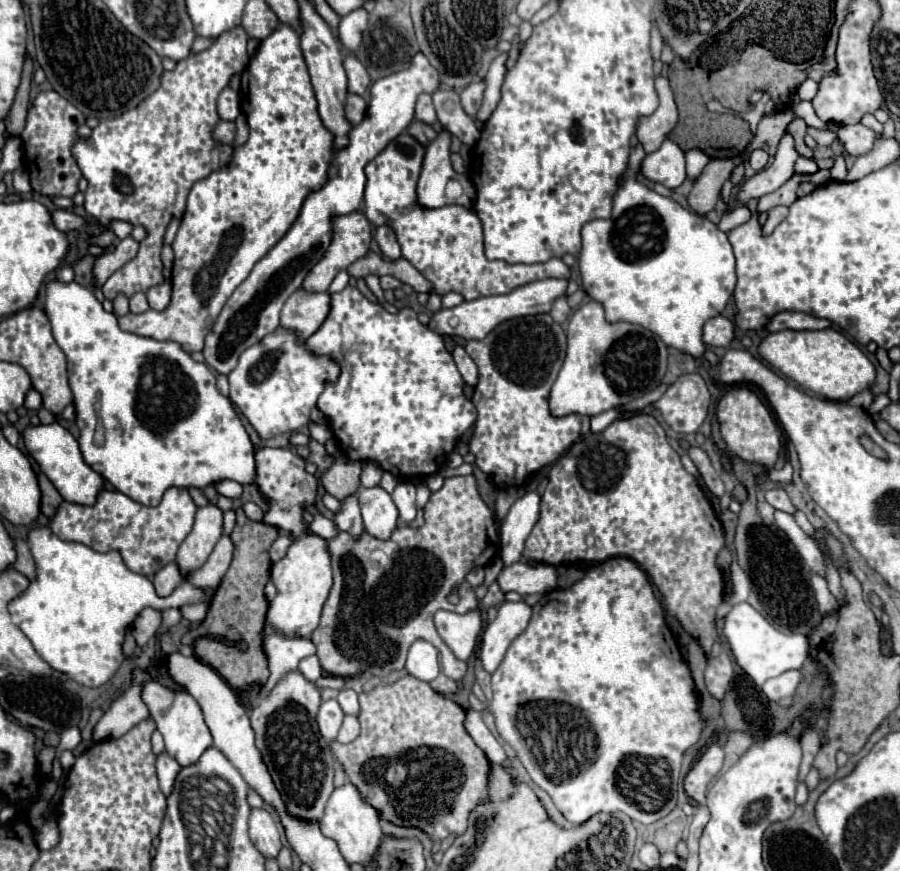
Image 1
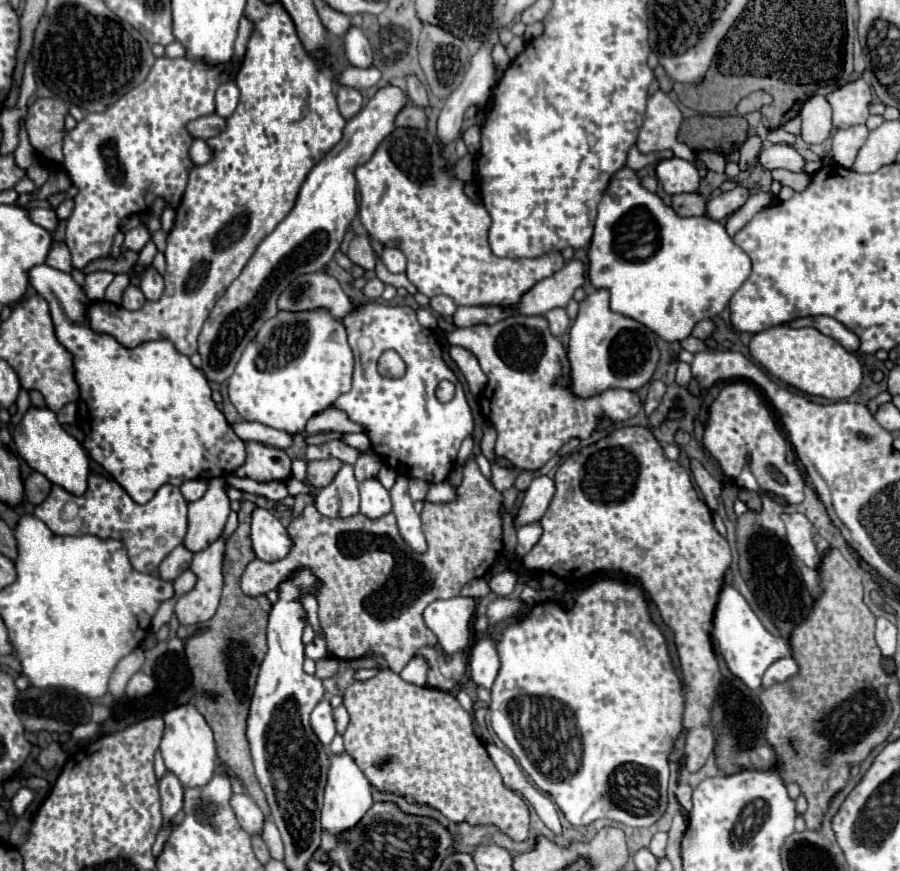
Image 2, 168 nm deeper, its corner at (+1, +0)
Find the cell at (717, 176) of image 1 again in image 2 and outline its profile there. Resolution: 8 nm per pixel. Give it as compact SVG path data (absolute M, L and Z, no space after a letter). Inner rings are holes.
M686 192L672 196L672 208L680 216L704 216L706 214L706 200L700 192Z

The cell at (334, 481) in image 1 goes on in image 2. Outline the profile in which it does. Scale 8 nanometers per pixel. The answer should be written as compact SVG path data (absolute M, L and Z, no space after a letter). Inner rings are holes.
M328 458L328 460L314 460L314 462L308 462L308 474L306 474L306 480L308 484L312 484L314 488L322 490L326 488L334 476L338 474L338 470L342 468L344 464L336 458Z

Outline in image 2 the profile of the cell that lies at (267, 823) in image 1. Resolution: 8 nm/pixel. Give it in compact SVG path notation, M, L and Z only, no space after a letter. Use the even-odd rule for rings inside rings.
M232 794L230 798L230 804L236 812L236 818L238 818L238 824L250 834L250 836L262 836L262 830L264 830L264 814L262 810L256 806L256 802L246 796L246 794Z

